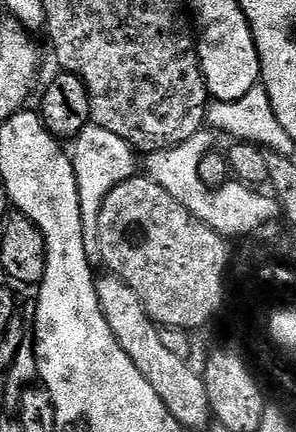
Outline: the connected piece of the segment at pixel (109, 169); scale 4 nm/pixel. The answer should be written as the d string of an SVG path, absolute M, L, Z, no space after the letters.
M91 123L79 132L72 145L74 145L74 151L71 150L70 156L75 171L75 182L78 183L79 206L82 214L82 241L85 244L87 261L94 267L100 267L104 265L98 222L102 203L105 201L106 195L118 183L137 176L140 161L137 152L128 141L120 139L112 131Z

